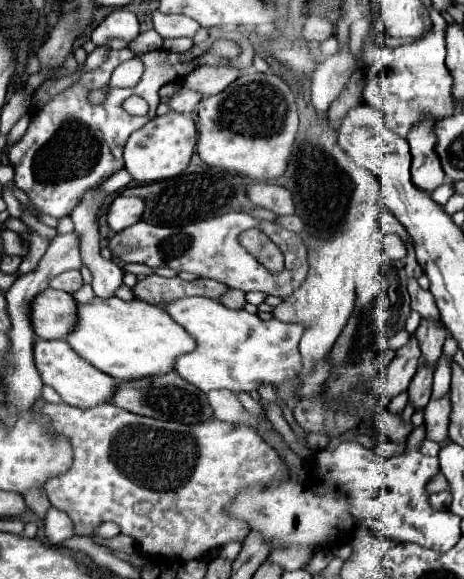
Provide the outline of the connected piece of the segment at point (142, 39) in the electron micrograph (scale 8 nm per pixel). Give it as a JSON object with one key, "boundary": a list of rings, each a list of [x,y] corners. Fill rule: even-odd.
{"boundary":[[[144,31],[140,33],[134,41],[128,43],[128,49],[136,51],[136,57],[144,55],[146,51],[154,51],[154,49],[162,49],[162,37],[156,31]]]}

